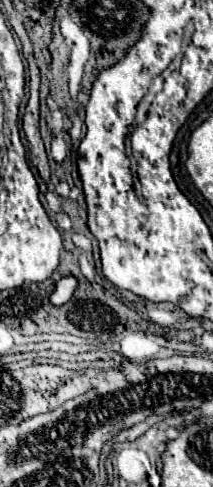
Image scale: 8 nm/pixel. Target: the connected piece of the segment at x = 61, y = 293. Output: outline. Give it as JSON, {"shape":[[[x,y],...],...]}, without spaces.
{"shape":[[[73,274],[61,276],[61,278],[53,284],[49,302],[51,302],[53,306],[61,306],[61,304],[65,304],[65,302],[73,296],[75,290],[77,290],[77,278],[75,278]]]}

